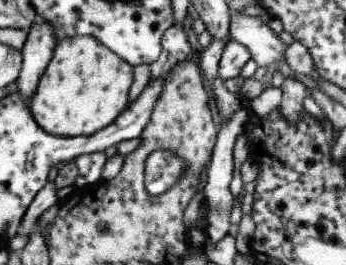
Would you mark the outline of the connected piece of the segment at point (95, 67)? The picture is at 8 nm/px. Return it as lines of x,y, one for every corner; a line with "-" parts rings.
92,36
58,39
40,76
28,112
40,129
58,137
89,136
126,108
133,67

